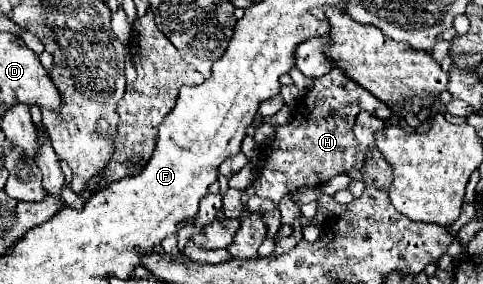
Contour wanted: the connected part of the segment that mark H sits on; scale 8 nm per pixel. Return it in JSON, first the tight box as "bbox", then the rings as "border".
{"bbox":[252,67,392,204],"border":[[[334,67],[328,75],[314,79],[312,89],[304,95],[298,107],[298,115],[294,115],[286,125],[276,127],[272,143],[262,147],[266,153],[266,165],[270,167],[262,167],[262,173],[258,173],[258,179],[252,183],[255,194],[278,204],[284,195],[290,195],[302,187],[318,187],[334,175],[350,169],[362,169],[366,157],[362,157],[352,131],[354,117],[362,109],[374,113],[382,121],[392,117],[392,109],[388,105],[378,101],[378,97],[374,97],[368,89],[362,89],[356,81],[350,81],[338,67]]]}

